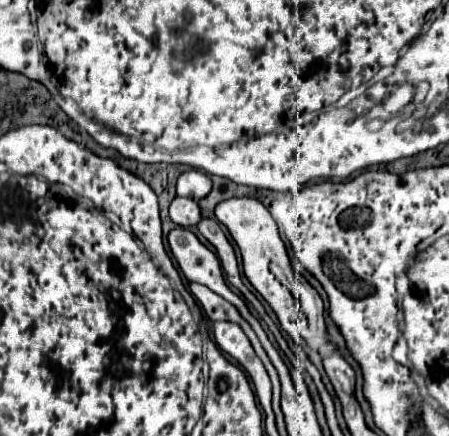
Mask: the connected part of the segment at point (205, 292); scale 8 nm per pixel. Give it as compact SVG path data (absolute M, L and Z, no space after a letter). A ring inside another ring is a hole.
M190 283L190 291L192 291L192 295L200 301L204 313L206 313L212 321L234 321L234 323L238 323L238 325L242 327L242 331L248 335L252 347L256 349L256 355L258 355L260 361L264 363L264 367L266 367L266 371L268 371L272 383L278 383L278 373L276 373L272 361L268 359L266 351L262 349L260 339L256 337L256 333L252 331L252 327L246 323L246 319L242 319L242 315L238 315L238 309L236 309L232 303L228 303L226 299L222 299L220 295L214 295L214 291L202 287L200 283Z

